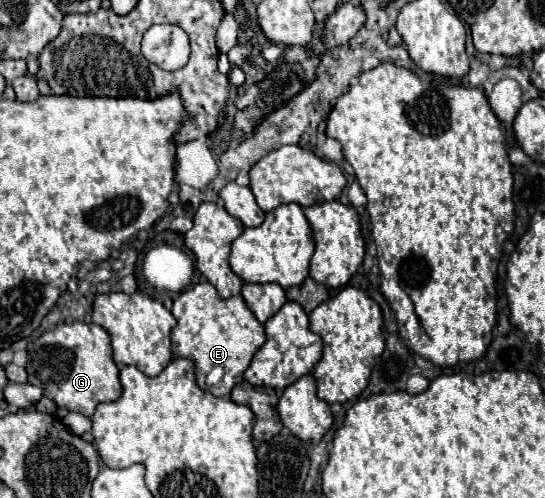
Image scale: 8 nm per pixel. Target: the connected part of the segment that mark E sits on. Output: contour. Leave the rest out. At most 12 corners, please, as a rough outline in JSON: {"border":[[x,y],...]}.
{"border":[[209,282],[171,312],[173,352],[197,384],[229,396],[285,302],[279,284],[219,298]]}

